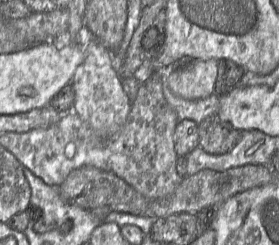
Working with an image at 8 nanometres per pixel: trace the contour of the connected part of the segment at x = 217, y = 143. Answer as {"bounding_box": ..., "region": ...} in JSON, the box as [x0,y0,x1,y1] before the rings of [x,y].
{"bounding_box":[199,116,240,154],"region":[[[211,116],[199,125],[199,147],[208,154],[225,154],[237,144],[240,136],[240,130],[217,116]]]}

